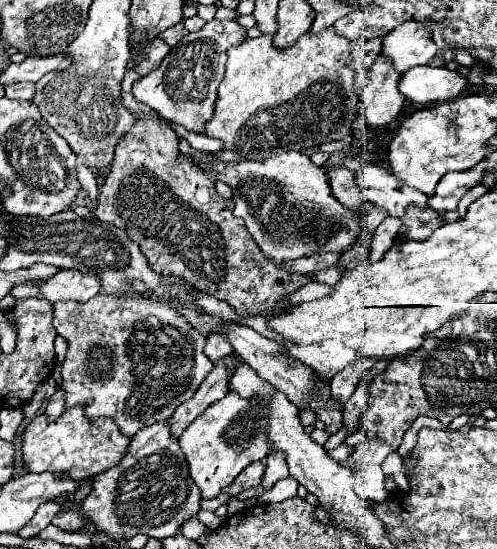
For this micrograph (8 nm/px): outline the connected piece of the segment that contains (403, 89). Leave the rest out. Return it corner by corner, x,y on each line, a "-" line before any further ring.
415,66
409,68
399,80
399,92
419,106
447,102
457,98
467,86
467,78
457,70
435,68
435,66

